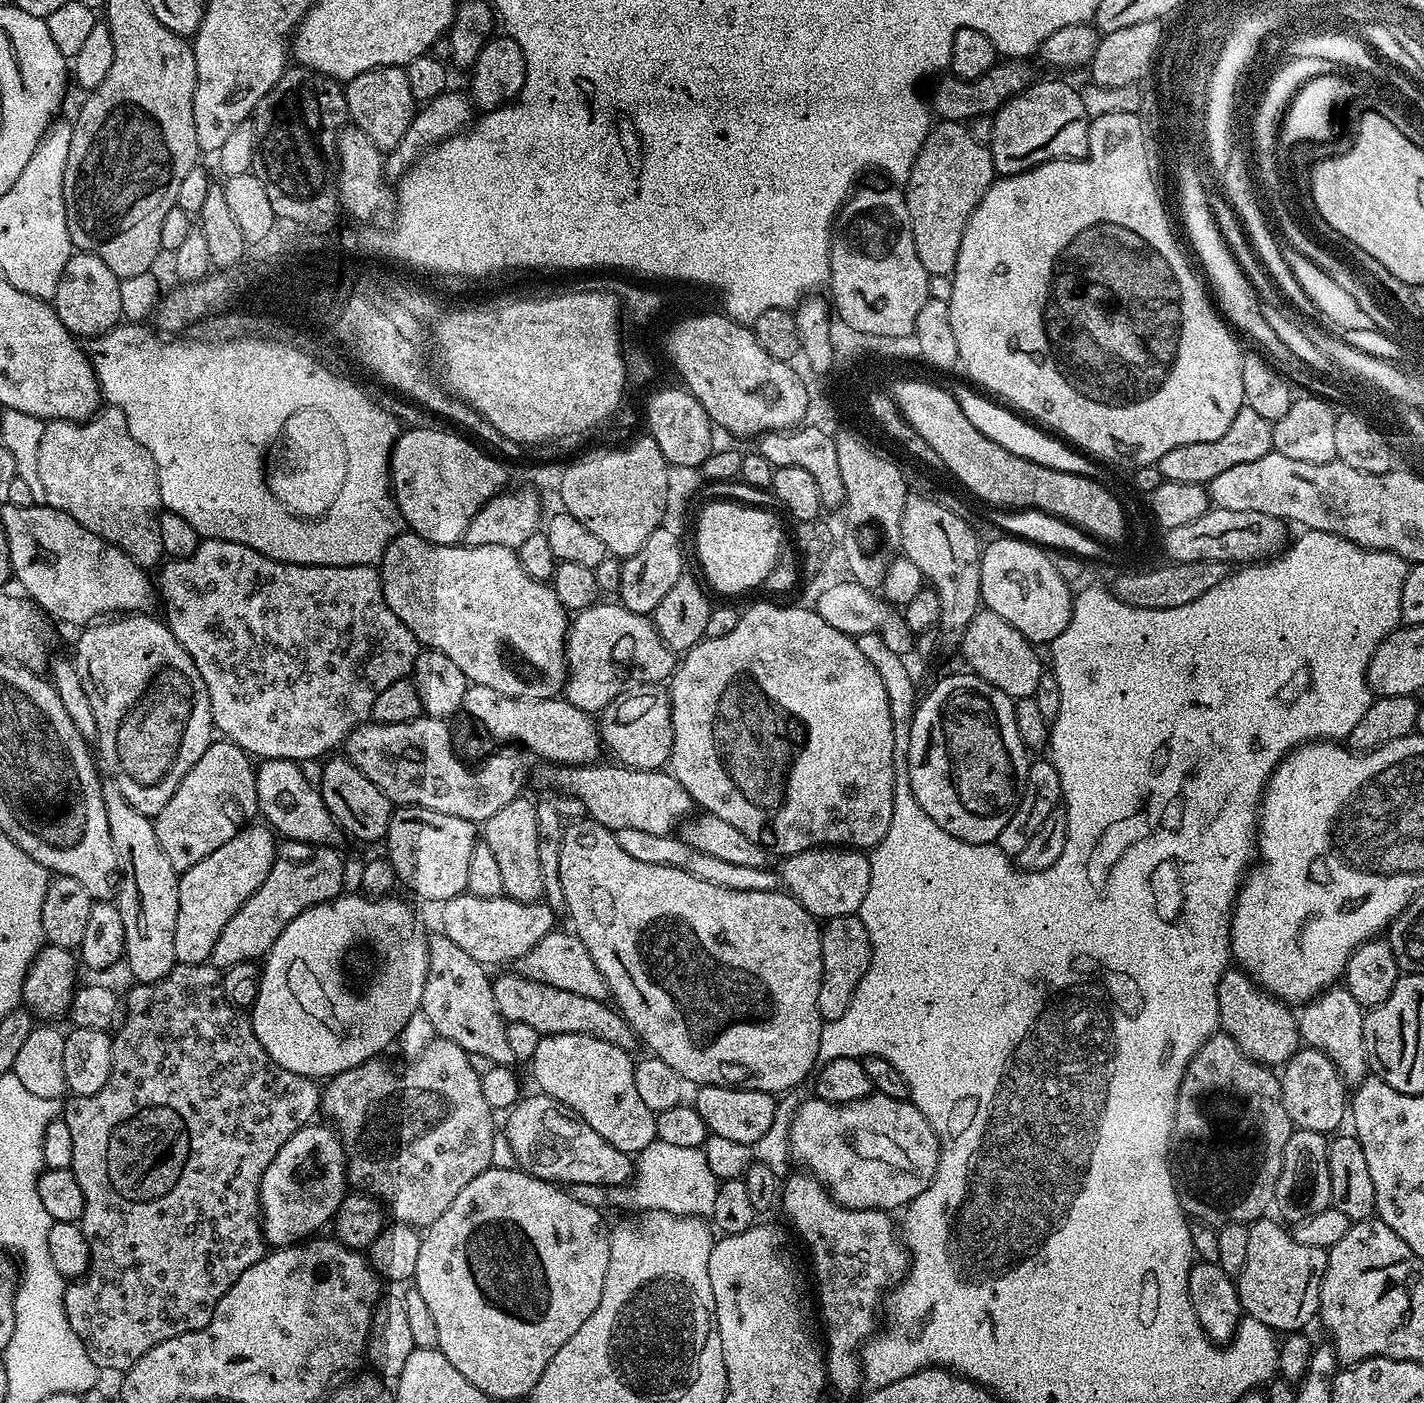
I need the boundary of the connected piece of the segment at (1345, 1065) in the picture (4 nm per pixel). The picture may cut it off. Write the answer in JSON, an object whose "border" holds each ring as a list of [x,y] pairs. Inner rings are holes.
{"border":[[[1343,986],[1325,988],[1320,995],[1307,1001],[1298,1012],[1301,1041],[1309,1048],[1319,1048],[1325,1052],[1348,1086],[1361,1084],[1370,1072],[1364,1041],[1365,1015],[1365,1009],[1354,1002],[1354,994],[1350,994],[1350,990]]]}

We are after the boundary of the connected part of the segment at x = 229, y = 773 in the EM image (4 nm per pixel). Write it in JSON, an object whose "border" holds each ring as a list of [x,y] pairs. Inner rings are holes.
{"border":[[[216,738],[206,750],[206,754],[202,754],[202,758],[198,758],[198,762],[194,762],[194,766],[190,766],[190,770],[186,774],[186,778],[182,778],[178,790],[174,790],[174,798],[170,798],[170,802],[166,802],[166,806],[162,806],[162,810],[155,816],[158,846],[162,846],[162,854],[166,854],[166,858],[170,858],[170,866],[174,866],[174,870],[178,874],[182,874],[186,870],[198,866],[198,862],[202,862],[202,858],[210,858],[210,854],[214,854],[214,850],[218,850],[218,846],[226,846],[226,842],[230,842],[230,838],[237,836],[241,828],[249,822],[255,821],[252,819],[257,819],[257,816],[258,790],[256,789],[253,757],[249,756],[243,748],[232,743],[231,740]]]}

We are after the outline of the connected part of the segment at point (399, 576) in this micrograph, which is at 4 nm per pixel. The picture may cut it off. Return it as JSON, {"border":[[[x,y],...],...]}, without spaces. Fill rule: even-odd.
{"border":[[[404,530],[393,538],[390,546],[386,546],[384,556],[378,565],[378,571],[384,597],[390,610],[394,610],[394,614],[398,614],[400,621],[413,632],[425,649],[446,654],[446,658],[450,658],[450,662],[454,662],[454,666],[458,666],[458,670],[462,670],[462,674],[469,682],[490,686],[490,690],[498,690],[500,696],[530,698],[531,700],[551,700],[563,693],[566,679],[564,645],[568,639],[569,613],[554,594],[554,590],[545,581],[530,578],[530,574],[526,574],[526,570],[522,570],[520,560],[513,549],[506,546],[474,546],[469,548],[454,544],[431,544],[429,540],[422,539],[415,532]]]}

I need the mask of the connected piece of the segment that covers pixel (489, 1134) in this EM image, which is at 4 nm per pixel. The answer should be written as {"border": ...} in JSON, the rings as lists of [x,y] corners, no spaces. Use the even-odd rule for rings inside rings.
{"border":[[[436,1038],[433,1039],[433,1041],[433,1044],[430,1045],[413,1064],[406,1065],[401,1072],[396,1068],[391,1068],[391,1066],[384,1061],[384,1058],[373,1058],[364,1064],[359,1064],[353,1068],[346,1069],[345,1072],[338,1073],[338,1075],[331,1077],[331,1079],[323,1085],[319,1105],[322,1112],[325,1112],[325,1114],[333,1120],[331,1123],[339,1129],[343,1139],[346,1141],[347,1183],[351,1185],[353,1189],[359,1190],[379,1201],[386,1209],[387,1215],[391,1217],[395,1223],[410,1224],[417,1230],[427,1230],[434,1222],[438,1222],[438,1218],[442,1218],[442,1214],[446,1214],[450,1202],[454,1202],[454,1198],[458,1198],[458,1194],[461,1190],[474,1178],[478,1178],[478,1174],[482,1174],[486,1169],[492,1167],[494,1138],[498,1134],[498,1128],[492,1125],[494,1110],[488,1105],[486,1098],[482,1098],[480,1072],[478,1068],[472,1065],[475,1064],[473,1057],[469,1056],[467,1052],[464,1052],[462,1046],[458,1046],[454,1042],[443,1038]]]}

